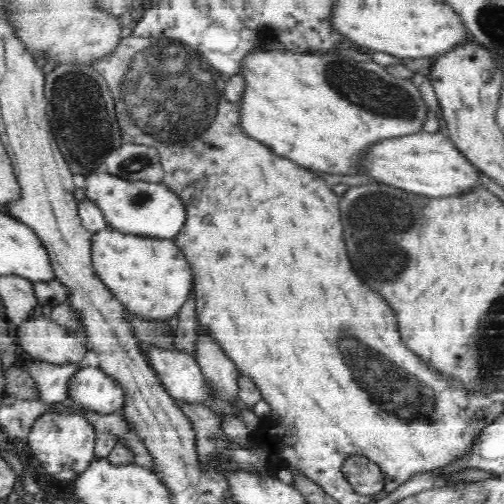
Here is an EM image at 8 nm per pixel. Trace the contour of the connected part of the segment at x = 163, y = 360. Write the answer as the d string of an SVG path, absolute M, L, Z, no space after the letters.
M145 343L142 345L142 353L175 401L198 404L205 397L206 377L194 356L174 347L166 350Z

